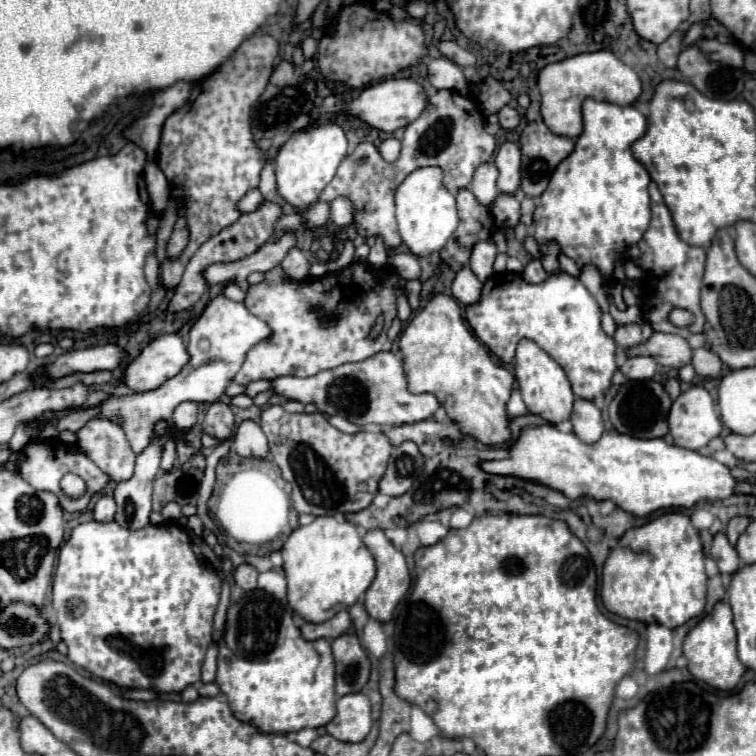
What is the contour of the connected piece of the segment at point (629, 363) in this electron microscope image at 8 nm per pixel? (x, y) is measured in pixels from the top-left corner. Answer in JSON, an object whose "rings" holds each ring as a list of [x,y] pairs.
{"rings":[[[631,357],[621,365],[621,371],[625,371],[631,379],[649,379],[653,377],[655,369],[657,363],[653,363],[653,357]]]}

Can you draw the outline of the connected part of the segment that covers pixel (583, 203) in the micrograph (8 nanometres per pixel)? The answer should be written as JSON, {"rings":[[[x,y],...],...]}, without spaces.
{"rings":[[[587,99],[583,103],[583,123],[585,127],[575,143],[575,151],[553,171],[549,187],[541,195],[533,219],[533,237],[541,247],[555,241],[561,251],[571,257],[581,269],[587,265],[595,265],[603,277],[611,277],[615,261],[625,261],[625,251],[643,239],[651,221],[647,191],[651,177],[631,153],[631,145],[633,141],[643,137],[647,121],[633,105],[619,107],[613,103]]]}

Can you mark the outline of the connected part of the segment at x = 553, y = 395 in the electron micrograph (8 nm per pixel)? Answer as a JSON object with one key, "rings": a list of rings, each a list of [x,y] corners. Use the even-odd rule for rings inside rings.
{"rings":[[[521,339],[519,345],[517,345],[515,377],[517,377],[517,383],[519,383],[519,391],[523,395],[523,401],[533,415],[539,415],[553,425],[569,419],[569,415],[573,411],[573,401],[575,401],[573,391],[571,391],[571,383],[569,383],[565,371],[561,369],[561,365],[555,359],[551,359],[531,339]]]}

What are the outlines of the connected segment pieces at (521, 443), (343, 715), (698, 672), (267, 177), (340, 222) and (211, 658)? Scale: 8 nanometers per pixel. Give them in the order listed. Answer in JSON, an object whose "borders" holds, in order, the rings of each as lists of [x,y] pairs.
{"borders":[[[[539,425],[531,429],[523,429],[519,441],[511,447],[511,457],[503,461],[485,461],[483,469],[487,473],[495,475],[515,475],[515,477],[525,477],[531,481],[541,481],[543,485],[549,485],[551,489],[557,489],[565,493],[571,499],[577,497],[593,497],[597,501],[609,499],[623,511],[629,511],[637,517],[645,517],[657,509],[689,509],[697,501],[725,501],[729,497],[741,497],[743,493],[739,491],[739,485],[755,485],[755,481],[739,481],[737,477],[731,475],[731,469],[707,455],[701,455],[697,451],[681,449],[673,443],[667,443],[665,439],[657,441],[641,441],[637,437],[621,435],[621,433],[605,433],[597,443],[581,443],[575,433],[561,433],[553,425]]],[[[353,693],[349,697],[337,699],[337,715],[327,723],[327,733],[339,741],[357,743],[363,741],[373,725],[371,705],[363,693]]],[[[725,601],[717,603],[715,609],[687,633],[683,655],[687,657],[687,669],[695,679],[705,681],[707,685],[721,691],[733,691],[737,687],[745,673],[745,667],[737,657],[737,633],[733,625],[733,613]]],[[[269,149],[267,151],[267,165],[261,173],[261,185],[259,191],[265,197],[265,201],[275,201],[277,199],[277,189],[275,189],[275,173],[273,173],[273,157],[275,157],[277,149]]],[[[337,197],[331,207],[329,207],[329,221],[337,227],[349,225],[349,221],[353,221],[353,205],[349,199],[345,197]]],[[[213,641],[211,647],[207,649],[207,655],[205,655],[205,661],[203,661],[203,669],[201,669],[201,679],[203,679],[203,683],[213,683],[213,681],[215,681],[217,651],[219,651],[219,645],[217,645],[217,641]]]]}

